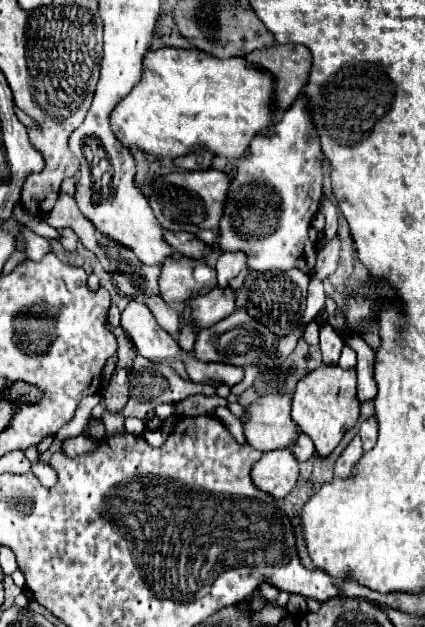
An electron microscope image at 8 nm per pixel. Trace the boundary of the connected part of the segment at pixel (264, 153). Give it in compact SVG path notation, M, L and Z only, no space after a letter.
M298 97L282 115L276 123L272 123L270 127L266 129L260 129L256 133L256 137L252 139L250 143L250 149L248 149L248 155L244 159L238 159L236 161L236 173L232 175L230 179L230 187L228 187L228 195L226 195L226 203L224 203L224 213L222 213L222 219L220 219L220 227L218 227L218 239L216 239L216 245L218 249L224 253L224 251L242 251L248 255L248 267L254 269L254 271L268 271L268 269L292 269L292 267L300 267L304 269L306 273L310 273L314 269L314 263L316 263L316 245L308 239L308 227L310 227L310 221L312 217L316 215L318 207L320 207L320 199L322 199L322 153L320 153L320 145L316 145L316 137L314 139L308 139L312 135L312 125L308 125L308 113L304 113L304 97Z

